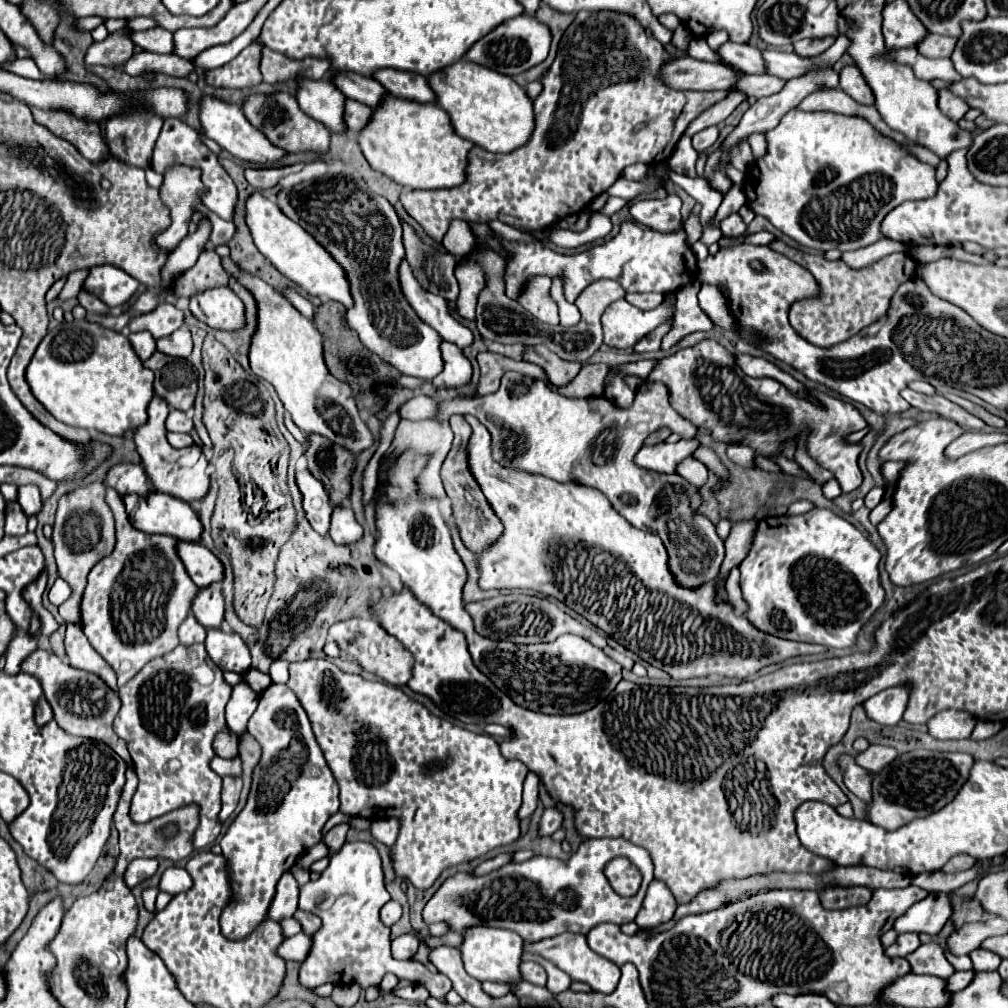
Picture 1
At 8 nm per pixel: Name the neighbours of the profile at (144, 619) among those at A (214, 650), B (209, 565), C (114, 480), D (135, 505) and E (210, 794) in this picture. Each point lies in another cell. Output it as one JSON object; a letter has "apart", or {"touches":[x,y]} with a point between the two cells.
{"A":"apart","B":{"touches":[185,567]},"C":{"touches":[116,490]},"D":{"touches":[140,529]},"E":{"touches":[148,663]}}

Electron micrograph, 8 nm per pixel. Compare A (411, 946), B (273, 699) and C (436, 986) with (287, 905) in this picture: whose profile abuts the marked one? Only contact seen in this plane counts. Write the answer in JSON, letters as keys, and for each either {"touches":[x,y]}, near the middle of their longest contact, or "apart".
{"A":"apart","B":{"touches":[275,891]},"C":{"touches":[298,897]}}

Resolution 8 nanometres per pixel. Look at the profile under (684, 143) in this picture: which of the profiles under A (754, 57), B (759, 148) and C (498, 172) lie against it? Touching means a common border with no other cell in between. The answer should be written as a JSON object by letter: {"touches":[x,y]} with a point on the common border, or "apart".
{"A":"apart","B":"apart","C":{"touches":[675,147]}}

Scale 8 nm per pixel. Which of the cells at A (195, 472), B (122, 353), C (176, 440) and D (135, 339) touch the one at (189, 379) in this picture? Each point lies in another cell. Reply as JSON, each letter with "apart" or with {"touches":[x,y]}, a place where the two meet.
{"A":{"touches":[164,399]},"B":{"touches":[153,373]},"C":"apart","D":{"touches":[149,356]}}

